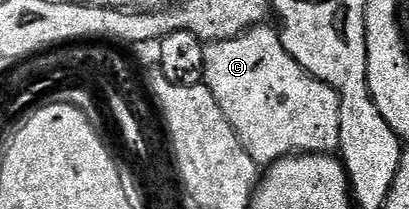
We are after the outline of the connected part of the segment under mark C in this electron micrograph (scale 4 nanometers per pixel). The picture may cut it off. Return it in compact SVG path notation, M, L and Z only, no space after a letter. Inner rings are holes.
M269 24L253 27L246 34L231 40L211 42L205 48L204 85L215 96L223 116L231 124L235 136L243 144L247 156L258 167L268 167L270 162L288 155L327 154L337 150L339 144L339 96L327 84L308 74L283 48L281 35Z

